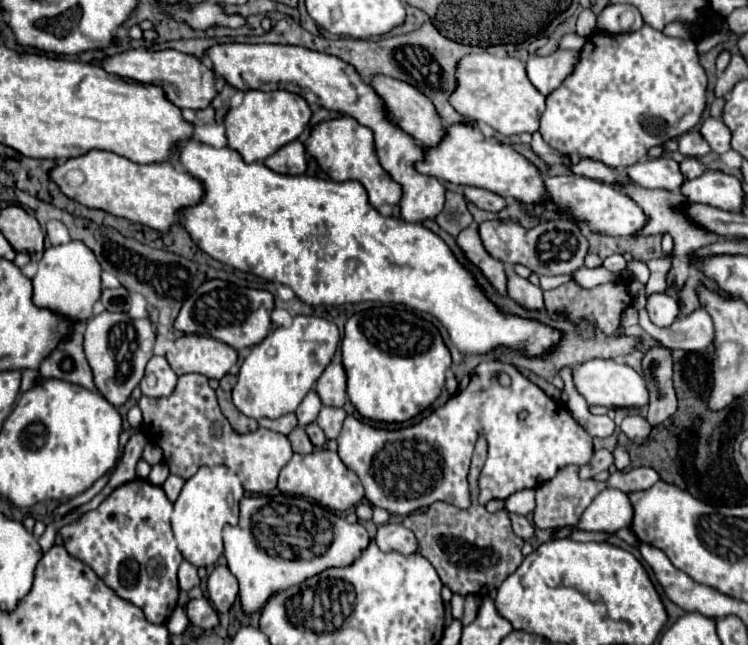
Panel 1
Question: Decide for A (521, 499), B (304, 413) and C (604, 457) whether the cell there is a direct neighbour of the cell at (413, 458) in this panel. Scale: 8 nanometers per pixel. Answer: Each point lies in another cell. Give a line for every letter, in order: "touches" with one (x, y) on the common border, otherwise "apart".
A: touches (518, 491)
B: apart
C: touches (590, 459)

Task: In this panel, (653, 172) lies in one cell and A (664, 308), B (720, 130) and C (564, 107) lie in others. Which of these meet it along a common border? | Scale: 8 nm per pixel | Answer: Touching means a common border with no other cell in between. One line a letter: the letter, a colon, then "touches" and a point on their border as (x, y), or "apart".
A: apart
B: apart
C: touches (636, 162)

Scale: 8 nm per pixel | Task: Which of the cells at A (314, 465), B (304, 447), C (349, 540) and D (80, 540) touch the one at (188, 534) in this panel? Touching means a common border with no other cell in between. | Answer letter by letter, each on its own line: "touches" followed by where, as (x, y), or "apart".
A: apart
B: apart
C: touches (239, 505)
D: touches (173, 533)

